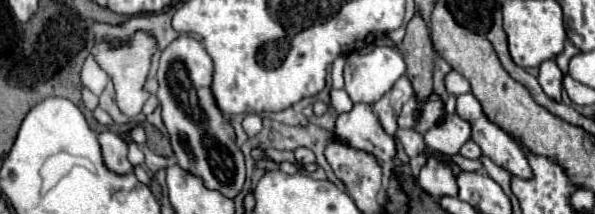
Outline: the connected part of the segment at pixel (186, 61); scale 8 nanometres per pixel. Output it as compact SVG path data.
M178 36L160 56L156 80L160 84L162 120L170 132L176 162L184 170L200 176L208 188L222 192L226 198L234 198L246 180L244 156L234 142L234 130L214 104L210 92L212 58L206 48L192 36Z

